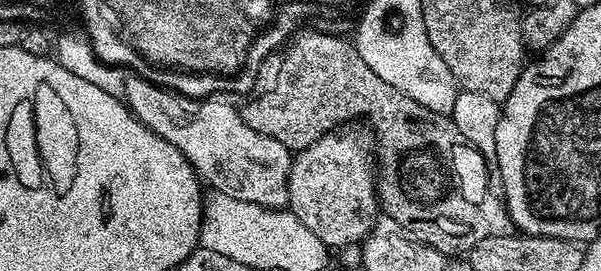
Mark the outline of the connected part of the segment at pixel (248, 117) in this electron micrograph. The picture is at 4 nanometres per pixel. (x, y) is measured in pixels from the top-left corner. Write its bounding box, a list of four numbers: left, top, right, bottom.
[240,31,515,255]

